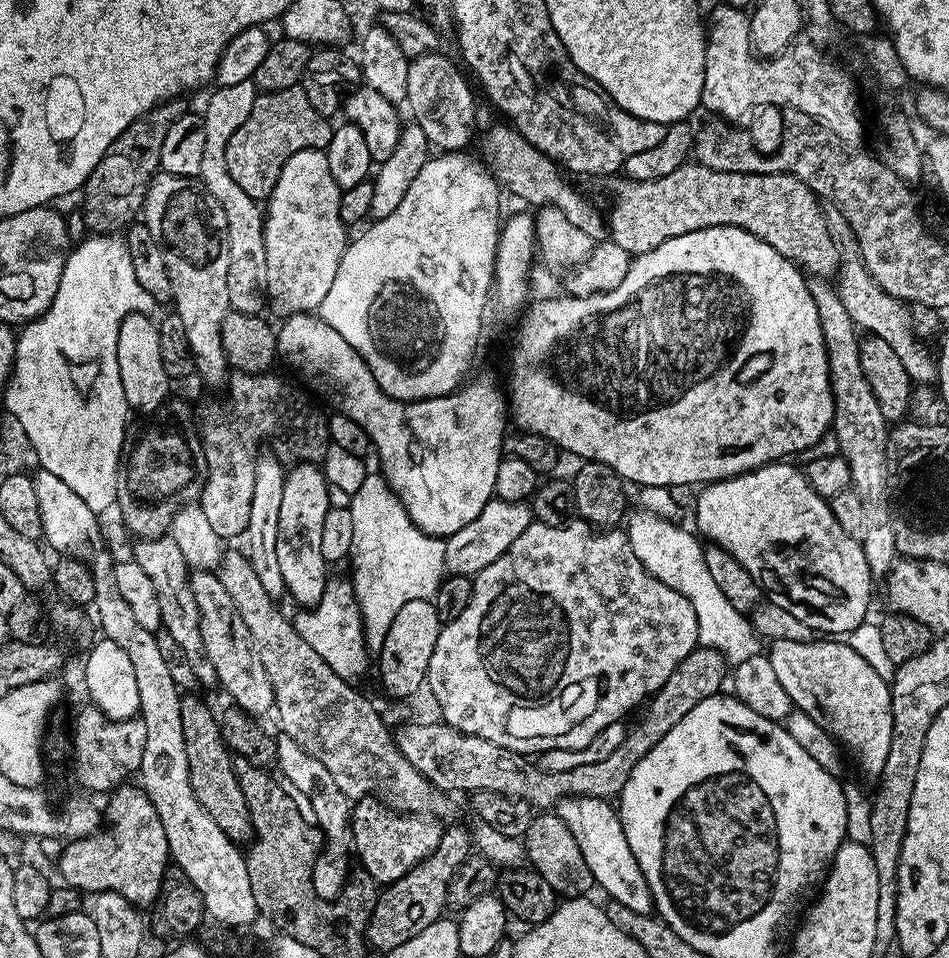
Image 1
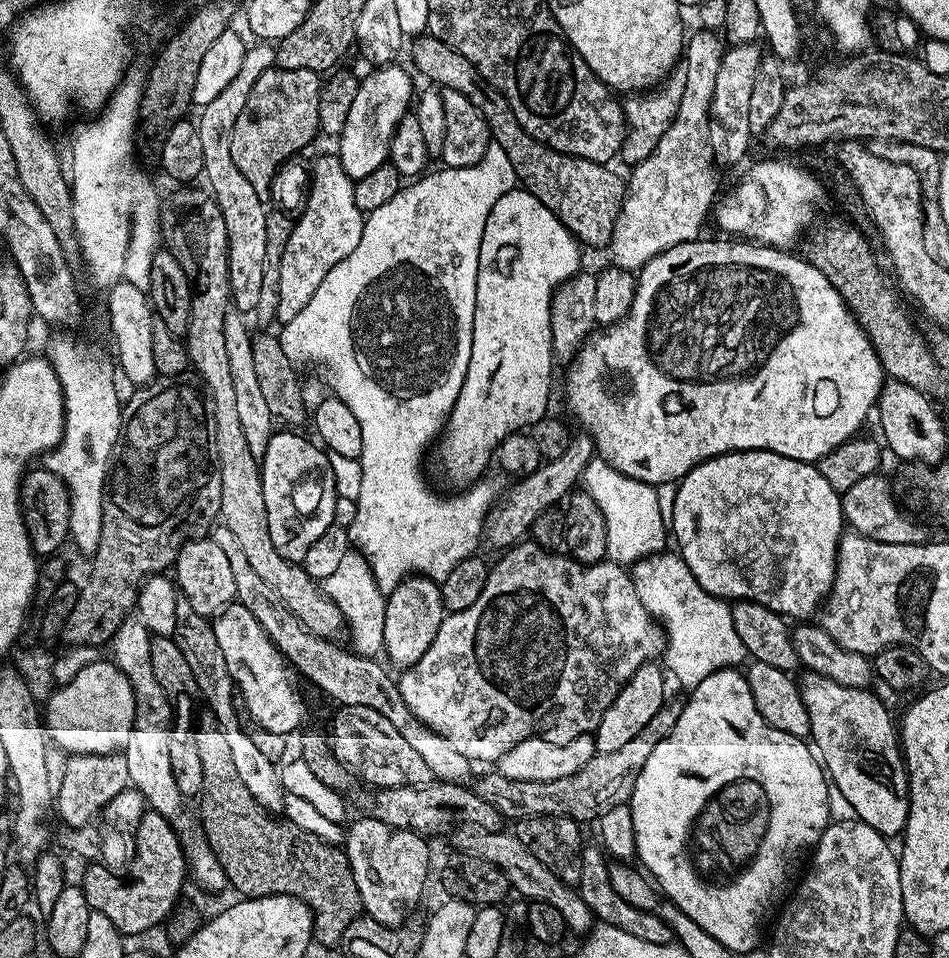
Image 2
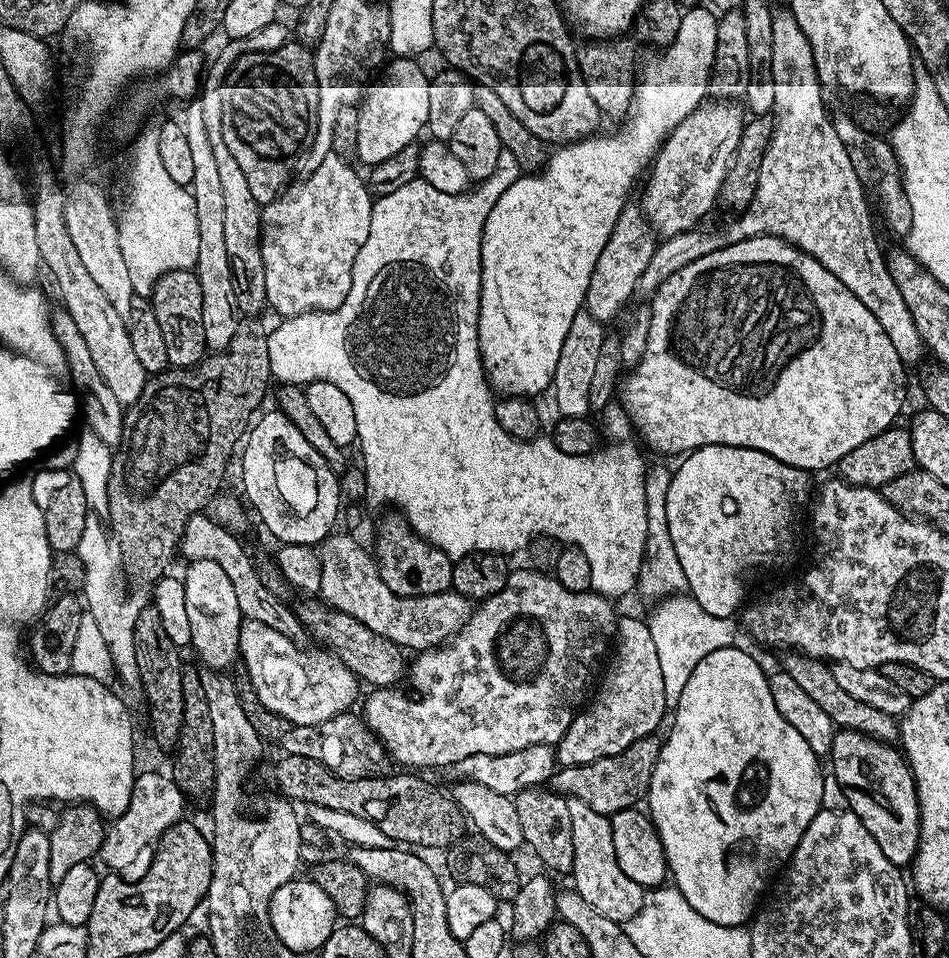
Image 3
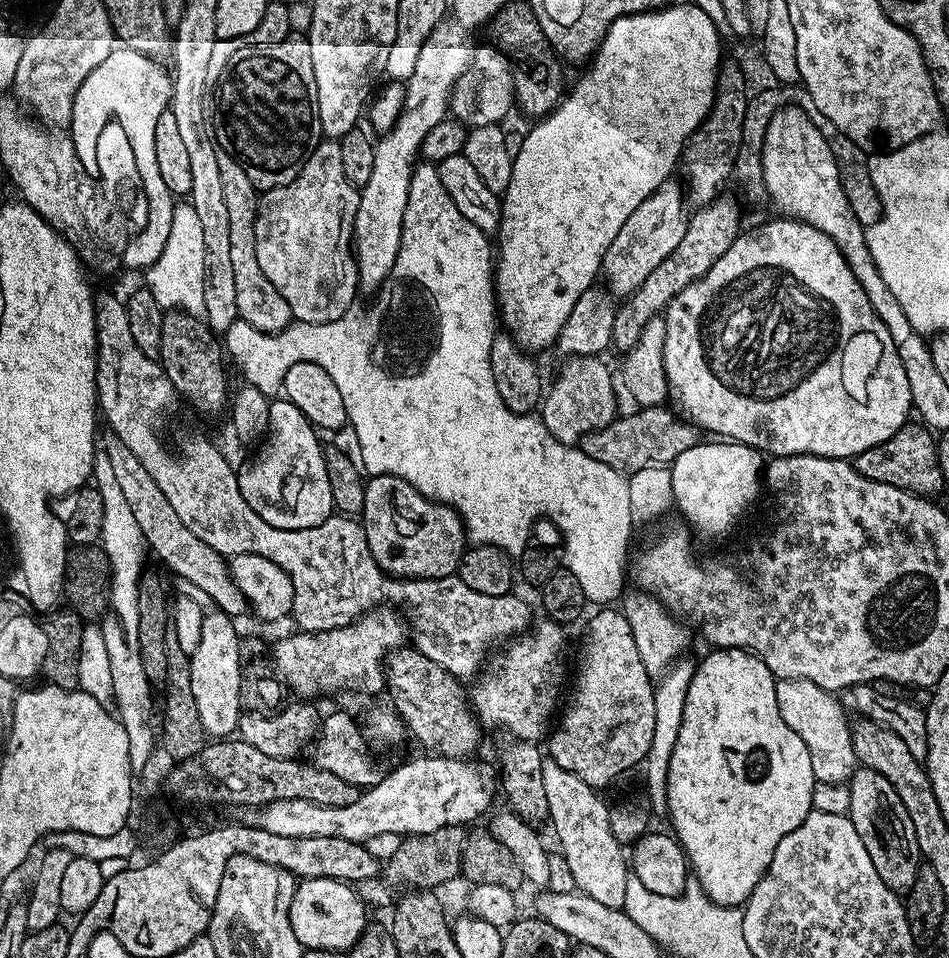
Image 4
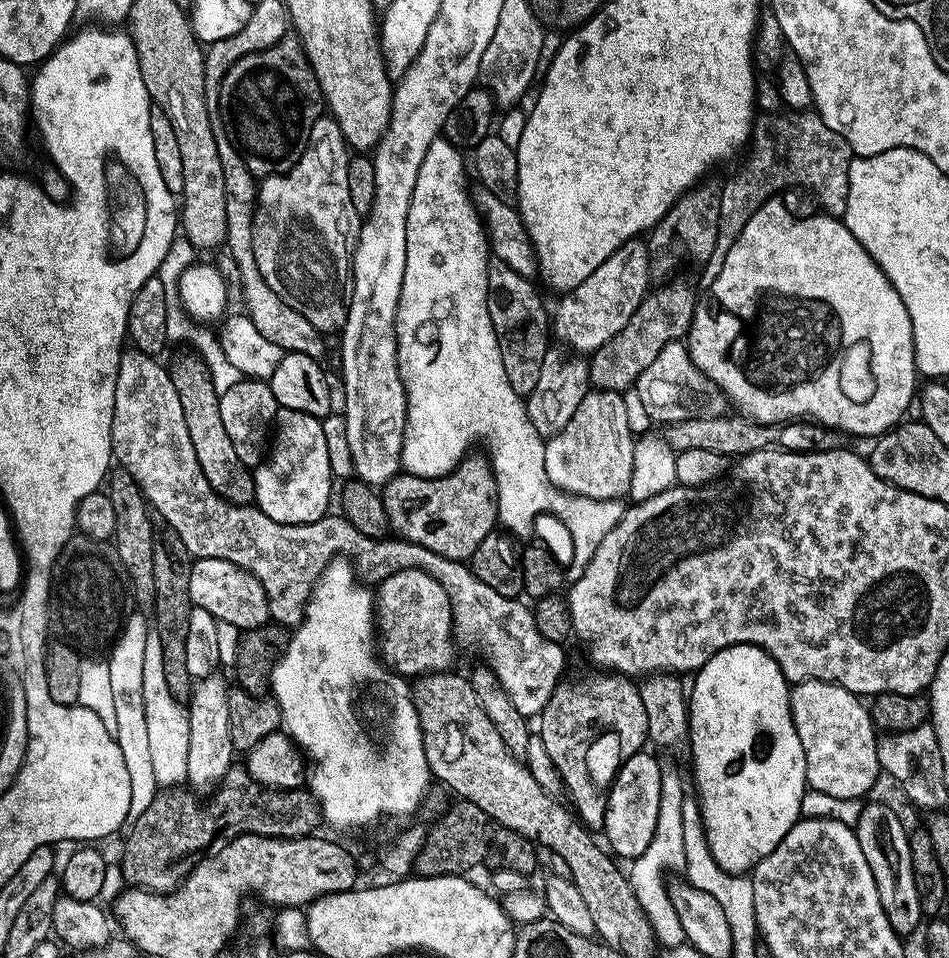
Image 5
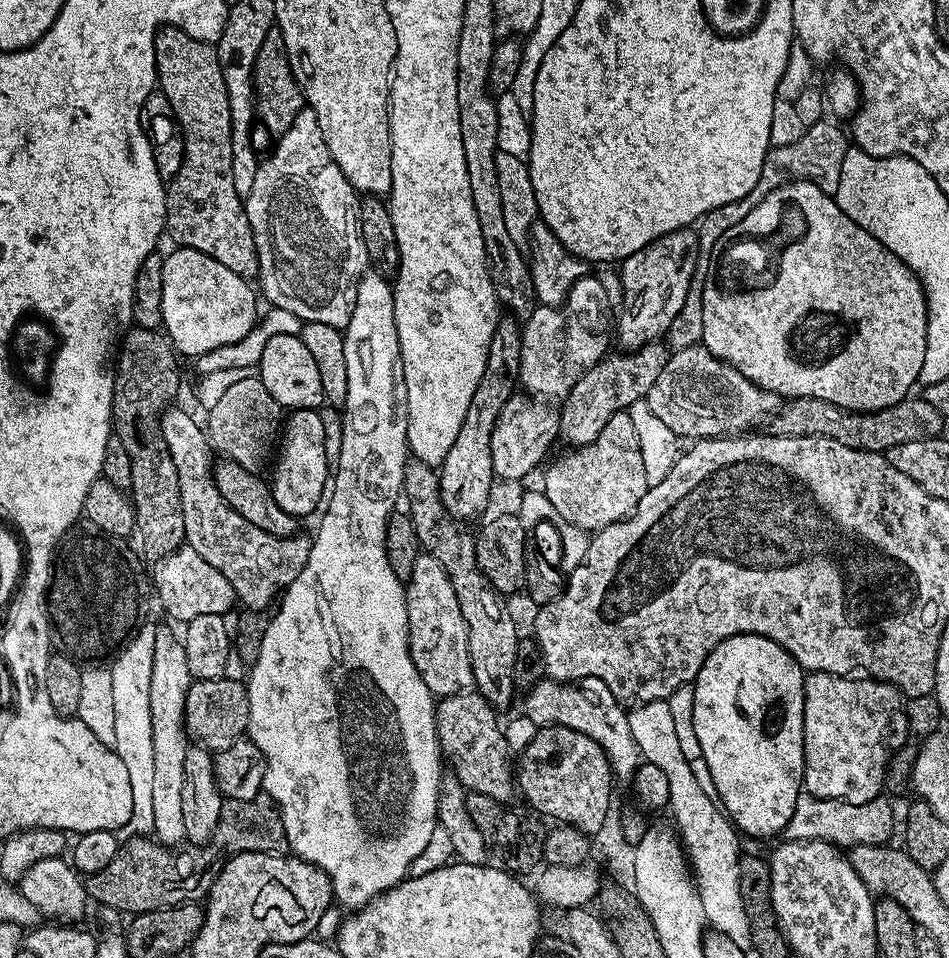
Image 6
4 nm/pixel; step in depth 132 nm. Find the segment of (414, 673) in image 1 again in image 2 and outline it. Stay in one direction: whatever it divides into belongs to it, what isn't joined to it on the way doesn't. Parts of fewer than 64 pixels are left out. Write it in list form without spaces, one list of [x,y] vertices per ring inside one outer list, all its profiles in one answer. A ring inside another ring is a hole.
[[[408,576],[396,585],[394,591],[387,593],[386,634],[384,635],[384,652],[401,669],[411,668],[430,650],[430,642],[438,634],[438,626],[442,626],[445,618],[444,603],[440,593],[440,585],[429,576]]]

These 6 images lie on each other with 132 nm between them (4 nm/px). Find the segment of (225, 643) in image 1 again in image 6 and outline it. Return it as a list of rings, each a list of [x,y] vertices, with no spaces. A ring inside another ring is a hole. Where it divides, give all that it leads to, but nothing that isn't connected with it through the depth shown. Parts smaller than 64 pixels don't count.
[[[420,555],[406,582],[404,597],[408,615],[408,649],[418,674],[422,674],[422,682],[426,682],[436,698],[469,691],[473,683],[466,618],[462,618],[458,594],[454,594],[454,586],[450,586],[450,578],[446,570],[442,570],[438,558]]]

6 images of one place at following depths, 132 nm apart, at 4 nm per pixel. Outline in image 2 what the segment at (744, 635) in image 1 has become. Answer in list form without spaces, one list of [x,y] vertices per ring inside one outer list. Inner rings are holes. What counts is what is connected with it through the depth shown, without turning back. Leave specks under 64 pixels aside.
[[[671,551],[658,552],[631,565],[630,575],[638,598],[642,598],[652,619],[663,627],[666,643],[662,660],[671,679],[673,676],[685,690],[691,690],[702,682],[702,678],[718,670],[743,665],[748,651],[742,646],[742,638],[738,638],[738,630],[734,630],[731,607],[704,590],[698,584],[698,578],[690,574],[690,566]]]

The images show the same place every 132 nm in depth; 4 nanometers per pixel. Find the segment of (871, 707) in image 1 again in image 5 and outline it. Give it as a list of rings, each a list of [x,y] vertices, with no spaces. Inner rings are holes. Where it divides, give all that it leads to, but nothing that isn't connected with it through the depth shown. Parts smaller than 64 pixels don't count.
[[[865,803],[862,814],[855,824],[858,846],[862,846],[862,854],[866,854],[866,862],[870,862],[870,874],[874,874],[874,882],[878,886],[878,898],[882,898],[882,910],[886,910],[886,918],[890,918],[890,926],[901,938],[919,926],[924,911],[918,898],[918,886],[914,882],[914,870],[910,862],[909,829],[904,828],[896,812],[888,804]]]

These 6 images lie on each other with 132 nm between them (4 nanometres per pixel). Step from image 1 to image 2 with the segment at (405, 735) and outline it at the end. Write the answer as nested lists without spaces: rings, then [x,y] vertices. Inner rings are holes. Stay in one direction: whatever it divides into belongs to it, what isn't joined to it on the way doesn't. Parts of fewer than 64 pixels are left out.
[[[665,702],[658,714],[654,714],[654,718],[650,718],[650,722],[646,722],[646,726],[642,726],[642,730],[638,730],[638,734],[634,734],[626,746],[613,752],[597,752],[590,762],[586,762],[586,766],[582,766],[582,770],[574,770],[574,774],[566,774],[566,778],[554,778],[554,782],[518,782],[492,770],[489,776],[481,778],[480,785],[475,785],[474,790],[483,800],[490,802],[490,806],[497,808],[501,817],[513,816],[516,822],[526,816],[569,816],[577,822],[599,821],[606,811],[631,801],[634,782],[638,782],[642,766],[646,766],[658,742],[662,742],[662,738],[674,730],[680,710],[679,703]],[[340,706],[335,709],[336,717],[332,720],[332,736],[330,732],[330,747],[332,755],[337,757],[341,764],[347,766],[353,773],[356,772],[364,780],[376,780],[377,789],[391,788],[394,782],[401,776],[403,783],[408,786],[423,786],[433,783],[434,777],[432,771],[422,762],[422,757],[410,747],[406,738],[398,730],[394,730],[394,722],[378,710],[370,710],[370,706]]]

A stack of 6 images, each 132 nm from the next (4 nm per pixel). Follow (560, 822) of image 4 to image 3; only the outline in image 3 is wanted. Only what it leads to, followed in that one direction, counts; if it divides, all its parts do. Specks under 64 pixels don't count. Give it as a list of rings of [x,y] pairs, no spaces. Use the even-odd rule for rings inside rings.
[[[569,797],[567,806],[573,831],[574,866],[570,873],[570,879],[574,882],[573,889],[598,914],[622,926],[641,912],[646,895],[645,887],[628,878],[620,869],[616,861],[609,817],[591,809],[582,799]]]

